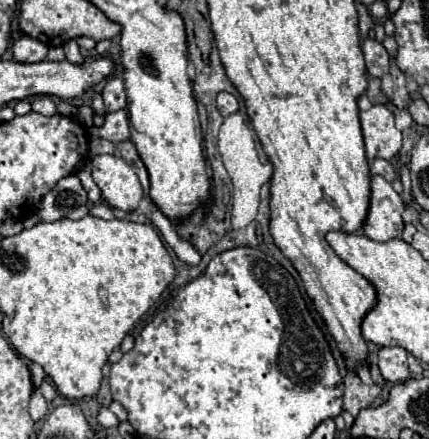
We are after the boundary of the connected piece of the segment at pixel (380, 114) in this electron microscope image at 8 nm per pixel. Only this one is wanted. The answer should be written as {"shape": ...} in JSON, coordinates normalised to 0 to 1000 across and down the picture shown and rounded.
{"shape":[[[872,239],[858,253],[839,257],[839,280],[844,280],[844,308],[848,308],[848,330],[853,330],[853,358],[867,367],[876,358],[886,362],[914,362],[928,353],[937,335],[937,303],[918,289],[918,257],[900,239]]]}

